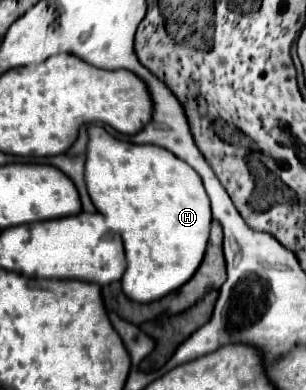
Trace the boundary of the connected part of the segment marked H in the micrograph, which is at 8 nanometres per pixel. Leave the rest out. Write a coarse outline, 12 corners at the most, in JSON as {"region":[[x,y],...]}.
{"region":[[91,126],[85,186],[139,304],[203,260],[211,205],[165,148]]}

